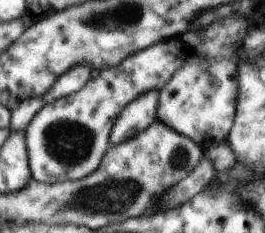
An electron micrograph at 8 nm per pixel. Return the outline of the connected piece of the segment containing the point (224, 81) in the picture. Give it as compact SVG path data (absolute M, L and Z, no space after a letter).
M187 61L170 77L159 90L159 121L174 129L177 133L191 138L204 152L226 143L230 129L234 124L235 101L237 101L237 77L233 61Z

